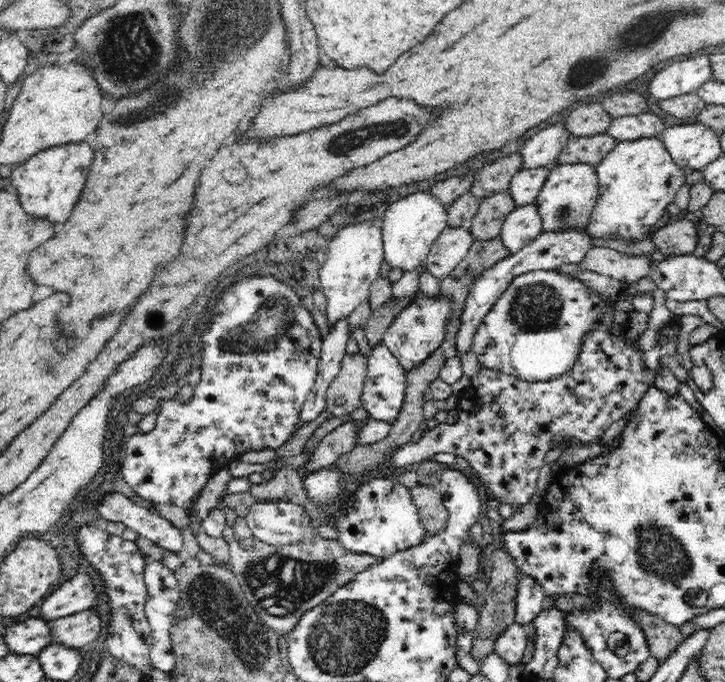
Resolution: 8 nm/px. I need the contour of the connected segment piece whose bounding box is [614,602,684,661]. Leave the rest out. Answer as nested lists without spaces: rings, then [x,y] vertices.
[[[614,602],[614,607],[620,609],[628,620],[632,619],[638,625],[638,629],[646,637],[650,655],[660,661],[669,656],[684,640],[679,626],[667,623],[658,614],[652,614],[652,612],[642,609],[632,609],[623,603],[622,606],[619,606]]]

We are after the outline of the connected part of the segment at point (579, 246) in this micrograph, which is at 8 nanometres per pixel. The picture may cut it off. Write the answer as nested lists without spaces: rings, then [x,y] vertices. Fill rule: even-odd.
[[[573,225],[565,230],[544,231],[538,238],[515,252],[510,258],[498,262],[492,268],[488,268],[478,275],[466,299],[465,313],[461,316],[462,328],[458,332],[458,353],[470,348],[476,328],[482,324],[486,313],[496,304],[498,297],[508,288],[514,278],[522,276],[522,274],[530,274],[530,272],[555,271],[562,264],[580,263],[580,260],[586,255],[586,251],[590,249],[591,238],[586,226],[582,227],[582,225]]]

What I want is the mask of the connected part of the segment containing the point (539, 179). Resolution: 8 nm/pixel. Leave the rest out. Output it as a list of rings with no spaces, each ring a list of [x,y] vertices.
[[[557,158],[540,164],[536,168],[522,168],[520,169],[511,180],[509,191],[512,192],[512,197],[516,201],[517,206],[531,204],[537,201],[541,188],[548,180],[549,172],[557,167],[559,162]]]

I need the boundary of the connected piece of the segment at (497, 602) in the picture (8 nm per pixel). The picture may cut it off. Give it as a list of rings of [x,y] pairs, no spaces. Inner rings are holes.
[[[495,549],[492,553],[492,571],[488,579],[488,586],[483,592],[485,605],[479,610],[477,627],[471,632],[472,646],[470,655],[474,661],[482,662],[490,653],[495,652],[495,644],[498,638],[515,623],[516,614],[516,572],[519,568],[512,558],[502,549]]]

